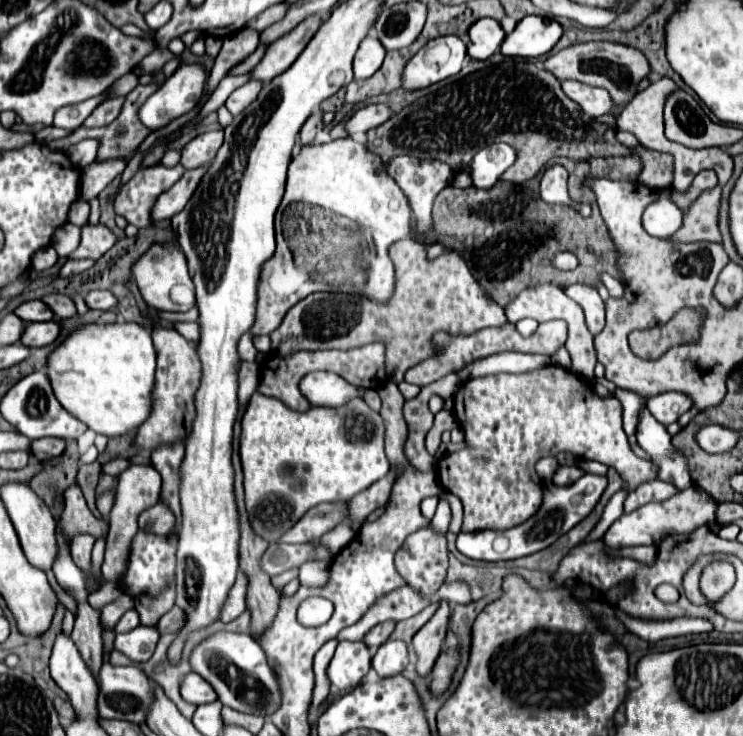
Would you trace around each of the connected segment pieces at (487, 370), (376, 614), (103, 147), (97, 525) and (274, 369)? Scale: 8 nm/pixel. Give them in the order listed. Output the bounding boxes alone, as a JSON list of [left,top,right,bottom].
[[456,351,550,381],[338,587,432,641],[48,83,160,163],[58,485,108,545],[258,343,384,411]]

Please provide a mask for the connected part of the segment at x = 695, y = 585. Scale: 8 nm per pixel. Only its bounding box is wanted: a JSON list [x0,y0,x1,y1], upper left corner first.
[684,555,716,605]

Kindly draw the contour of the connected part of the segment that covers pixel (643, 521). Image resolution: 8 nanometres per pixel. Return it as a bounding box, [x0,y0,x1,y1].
[604,487,718,549]

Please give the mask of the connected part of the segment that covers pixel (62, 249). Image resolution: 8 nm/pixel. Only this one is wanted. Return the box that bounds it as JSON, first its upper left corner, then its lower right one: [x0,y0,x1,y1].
[52,223,80,257]

